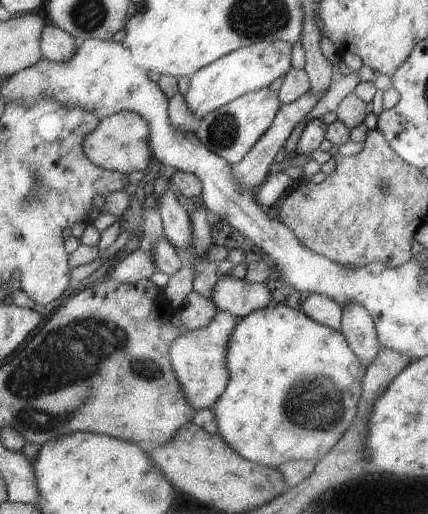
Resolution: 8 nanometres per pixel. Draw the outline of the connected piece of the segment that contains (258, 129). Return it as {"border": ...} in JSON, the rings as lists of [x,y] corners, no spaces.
{"border":[[[269,87],[248,92],[202,117],[195,135],[210,151],[231,164],[241,162],[272,125],[276,112],[282,104],[278,94]]]}

